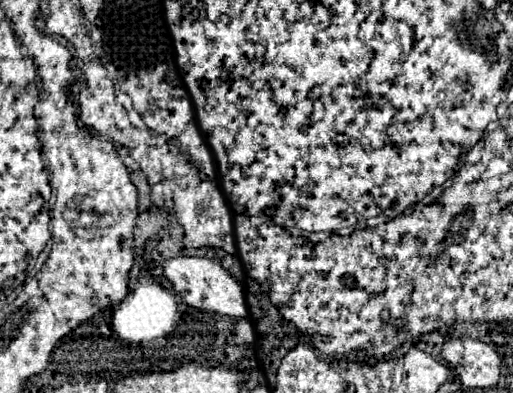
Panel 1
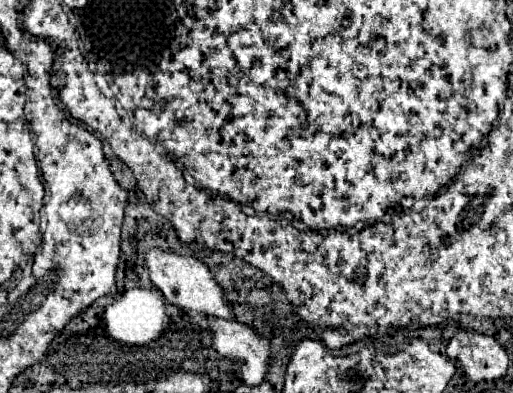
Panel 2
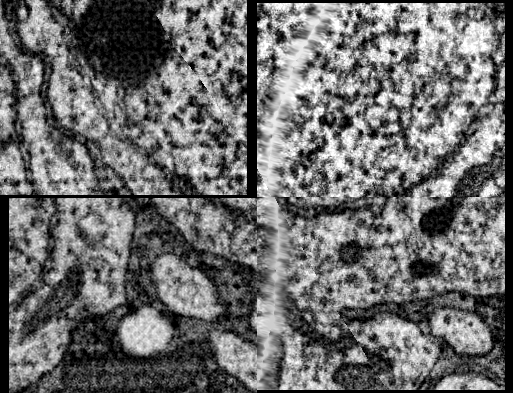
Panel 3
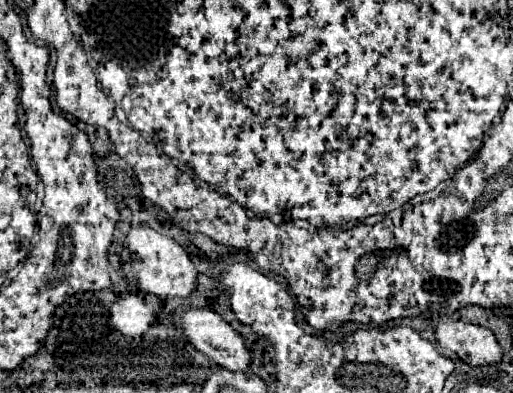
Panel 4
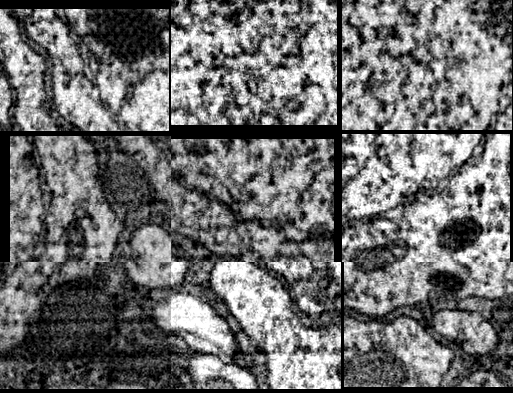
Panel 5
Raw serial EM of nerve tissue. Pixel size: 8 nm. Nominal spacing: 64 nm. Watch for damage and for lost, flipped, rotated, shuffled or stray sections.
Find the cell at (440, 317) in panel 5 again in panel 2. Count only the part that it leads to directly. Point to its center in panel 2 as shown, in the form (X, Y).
(484, 360)

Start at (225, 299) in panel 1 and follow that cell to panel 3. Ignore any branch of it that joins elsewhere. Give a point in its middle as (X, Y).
(186, 291)

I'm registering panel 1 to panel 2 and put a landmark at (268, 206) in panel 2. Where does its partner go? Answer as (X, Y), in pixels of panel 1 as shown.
(254, 209)

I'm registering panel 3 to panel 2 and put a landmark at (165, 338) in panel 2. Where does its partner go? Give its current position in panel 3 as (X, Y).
(177, 354)

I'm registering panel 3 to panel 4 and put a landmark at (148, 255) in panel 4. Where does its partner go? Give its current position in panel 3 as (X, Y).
(160, 271)

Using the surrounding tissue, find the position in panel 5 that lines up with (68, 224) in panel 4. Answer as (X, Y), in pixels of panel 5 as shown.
(77, 229)

